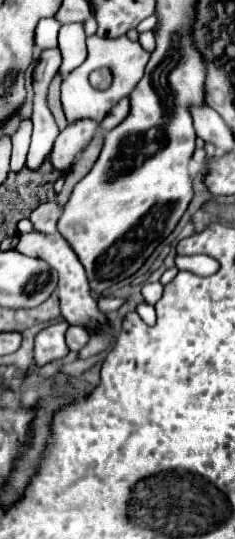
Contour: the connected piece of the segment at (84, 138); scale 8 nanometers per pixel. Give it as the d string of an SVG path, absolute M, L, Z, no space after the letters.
M80 119L78 123L72 123L64 131L60 131L54 149L50 153L50 163L54 165L56 171L62 173L60 179L56 181L56 187L62 187L66 173L74 167L80 153L90 145L96 129L98 129L96 121Z

